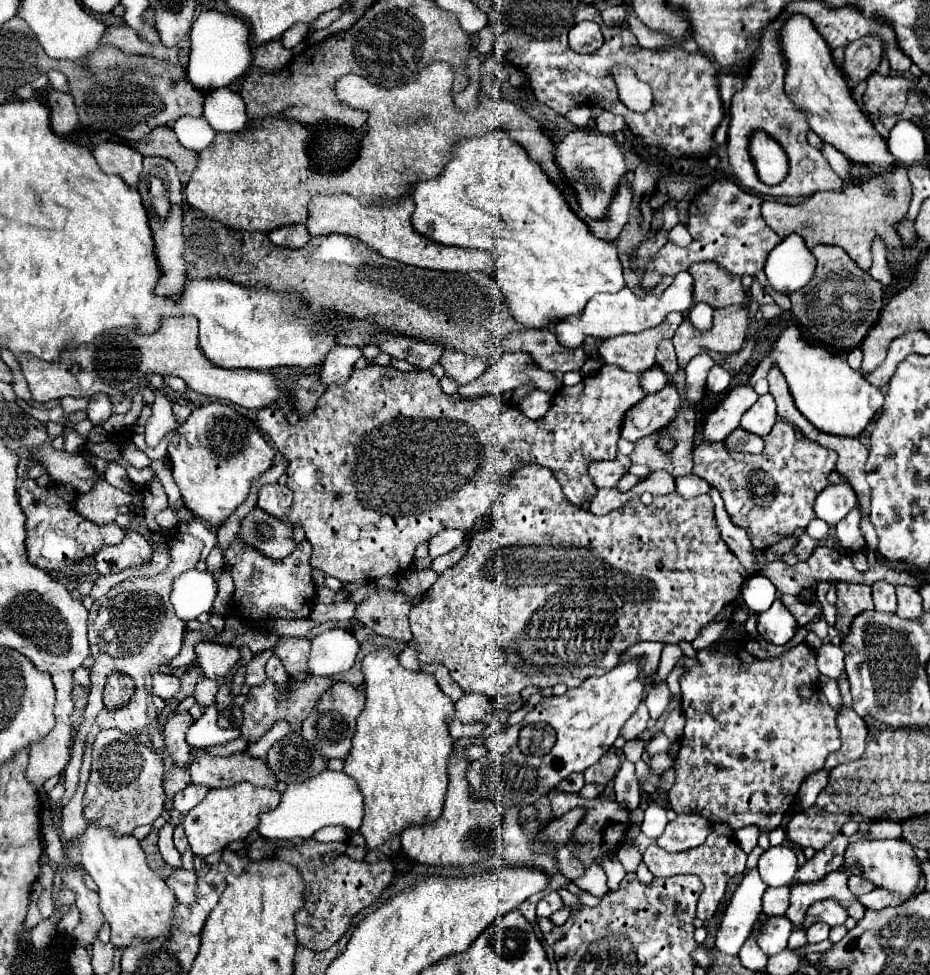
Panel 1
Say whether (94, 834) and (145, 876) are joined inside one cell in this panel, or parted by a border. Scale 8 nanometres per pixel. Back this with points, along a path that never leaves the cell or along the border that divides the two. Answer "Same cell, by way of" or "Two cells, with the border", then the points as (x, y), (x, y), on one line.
Same cell, by way of (109, 862)

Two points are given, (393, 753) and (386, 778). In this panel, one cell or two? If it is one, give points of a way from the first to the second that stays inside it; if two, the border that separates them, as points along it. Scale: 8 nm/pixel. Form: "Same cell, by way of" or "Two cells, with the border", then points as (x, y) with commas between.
Same cell, by way of (391, 766)

